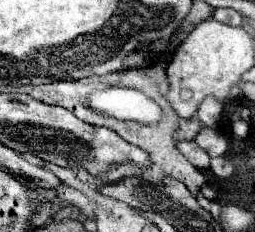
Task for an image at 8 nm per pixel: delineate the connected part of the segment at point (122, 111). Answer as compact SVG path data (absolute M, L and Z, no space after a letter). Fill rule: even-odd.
M110 88L94 92L90 96L90 108L96 112L110 114L118 120L136 120L142 124L154 124L160 116L160 108L154 100L150 100L138 90L128 88Z

